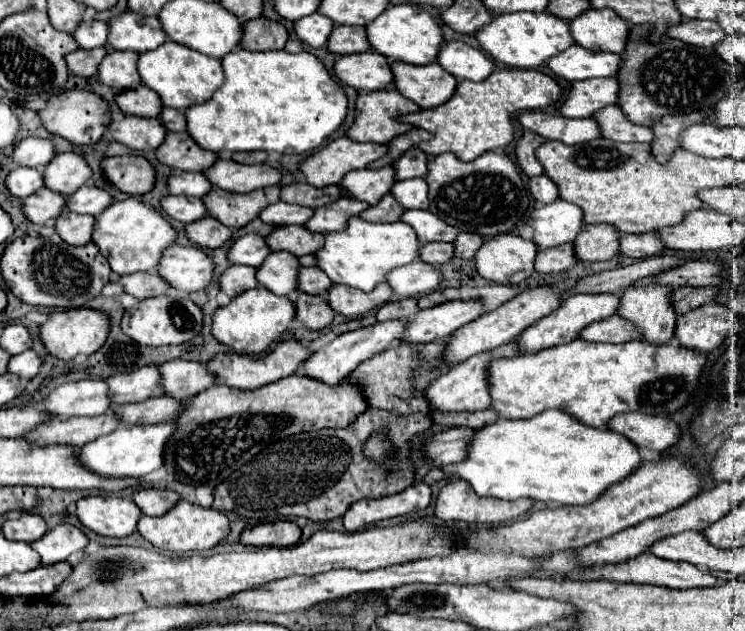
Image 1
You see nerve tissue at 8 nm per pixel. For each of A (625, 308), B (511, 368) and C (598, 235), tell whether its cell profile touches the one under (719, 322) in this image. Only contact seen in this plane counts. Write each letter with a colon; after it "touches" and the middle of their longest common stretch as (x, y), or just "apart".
A: touches (674, 327)
B: touches (688, 348)
C: apart

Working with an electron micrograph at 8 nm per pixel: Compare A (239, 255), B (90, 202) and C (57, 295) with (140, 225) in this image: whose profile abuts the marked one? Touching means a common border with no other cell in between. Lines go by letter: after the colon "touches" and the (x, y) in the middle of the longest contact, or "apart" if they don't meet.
A: apart
B: touches (105, 208)
C: touches (103, 256)

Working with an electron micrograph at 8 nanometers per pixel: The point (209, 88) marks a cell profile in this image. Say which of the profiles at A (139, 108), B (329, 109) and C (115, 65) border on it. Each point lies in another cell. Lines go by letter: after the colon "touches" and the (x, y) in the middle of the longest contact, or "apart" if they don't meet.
A: touches (156, 92)
B: touches (214, 91)
C: touches (138, 69)

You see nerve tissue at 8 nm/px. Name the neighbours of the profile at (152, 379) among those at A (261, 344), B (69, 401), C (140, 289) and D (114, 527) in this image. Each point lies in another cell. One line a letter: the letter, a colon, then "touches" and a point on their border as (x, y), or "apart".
A: apart
B: touches (107, 392)
C: apart
D: apart

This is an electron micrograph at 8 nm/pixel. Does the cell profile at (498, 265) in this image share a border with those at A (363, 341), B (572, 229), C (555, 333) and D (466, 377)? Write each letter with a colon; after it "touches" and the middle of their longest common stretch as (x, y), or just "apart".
A: apart
B: touches (535, 243)
C: apart
D: apart

